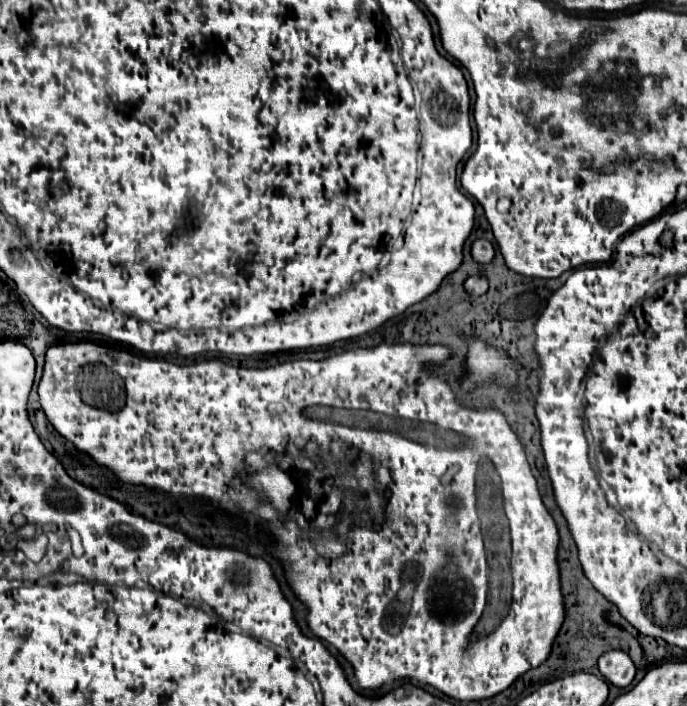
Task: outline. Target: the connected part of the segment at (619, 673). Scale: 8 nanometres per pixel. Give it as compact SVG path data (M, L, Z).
M611 650L601 654L599 672L605 676L607 682L623 688L629 686L635 678L635 664L623 650Z

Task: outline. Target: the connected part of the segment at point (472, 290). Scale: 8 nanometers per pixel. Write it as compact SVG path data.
M469 276L467 280L465 280L465 290L471 294L471 296L481 296L481 294L485 294L487 292L487 278L483 278L483 276Z

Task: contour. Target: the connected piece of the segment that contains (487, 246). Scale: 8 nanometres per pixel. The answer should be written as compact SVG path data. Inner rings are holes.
M479 238L479 240L475 240L471 244L471 256L479 264L489 264L493 260L493 256L495 256L495 248L493 248L493 244L489 240Z

